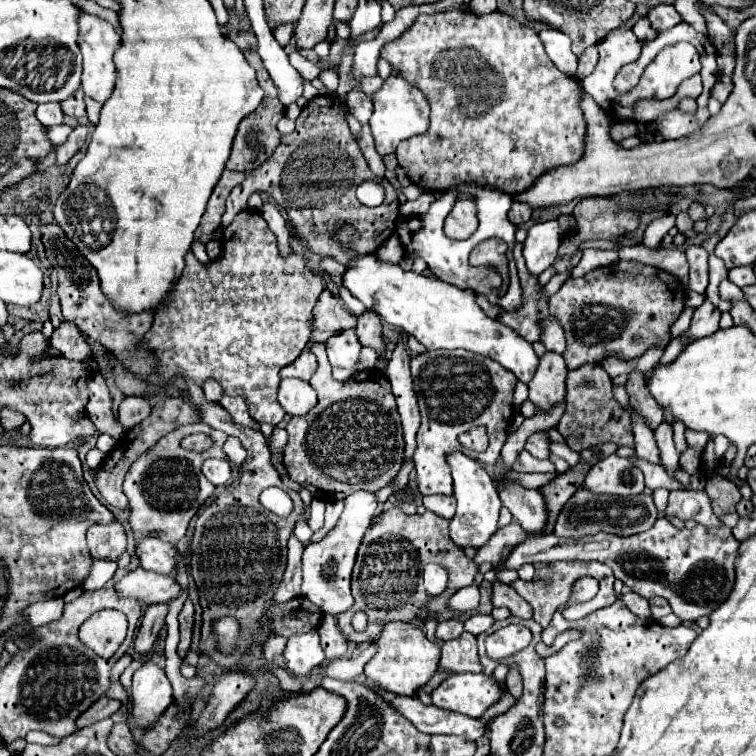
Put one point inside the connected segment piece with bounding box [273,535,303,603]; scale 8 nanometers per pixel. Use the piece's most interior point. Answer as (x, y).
(288, 588)

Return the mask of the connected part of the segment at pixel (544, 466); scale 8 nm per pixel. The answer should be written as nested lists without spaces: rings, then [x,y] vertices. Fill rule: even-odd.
[[[523,449],[519,453],[517,463],[513,465],[513,471],[519,471],[519,473],[555,473],[555,467],[549,459],[545,459],[545,461],[535,459],[529,451]]]

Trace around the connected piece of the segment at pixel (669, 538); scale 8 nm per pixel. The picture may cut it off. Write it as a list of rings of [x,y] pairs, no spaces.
[[[655,521],[655,525],[639,535],[617,537],[597,533],[579,541],[559,539],[555,535],[529,537],[517,545],[505,561],[505,569],[519,569],[523,563],[551,563],[551,561],[601,561],[609,565],[617,579],[621,579],[633,593],[649,599],[653,595],[665,597],[673,613],[681,621],[695,621],[711,615],[731,593],[735,583],[735,557],[739,541],[731,535],[729,527],[677,529],[669,521]]]

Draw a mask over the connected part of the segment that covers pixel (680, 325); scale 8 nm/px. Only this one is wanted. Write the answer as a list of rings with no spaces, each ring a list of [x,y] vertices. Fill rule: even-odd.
[[[692,308],[684,309],[682,315],[680,315],[677,321],[675,321],[675,323],[671,326],[672,339],[680,336],[689,328],[694,311],[695,309],[692,310]]]

